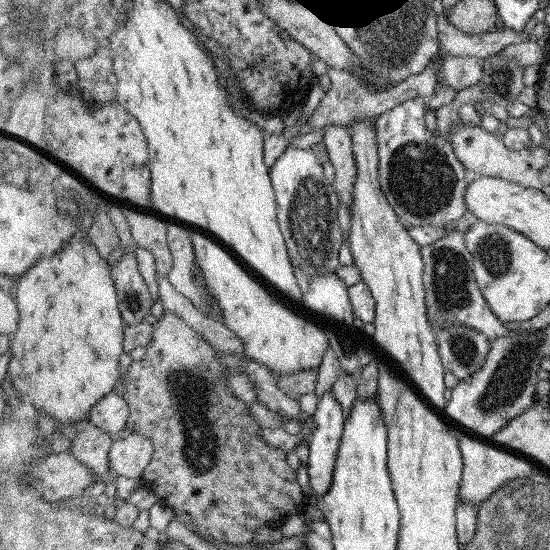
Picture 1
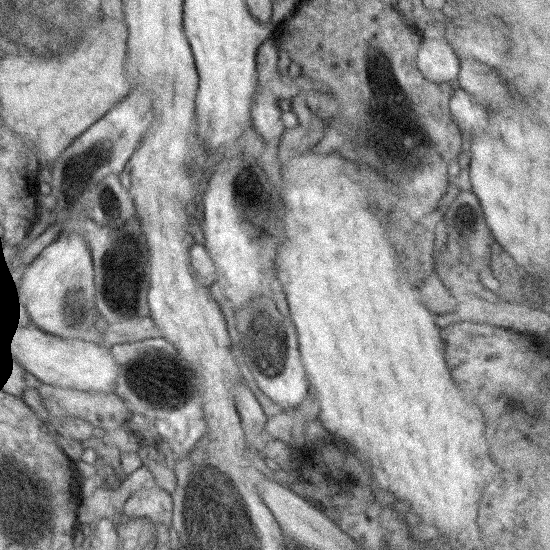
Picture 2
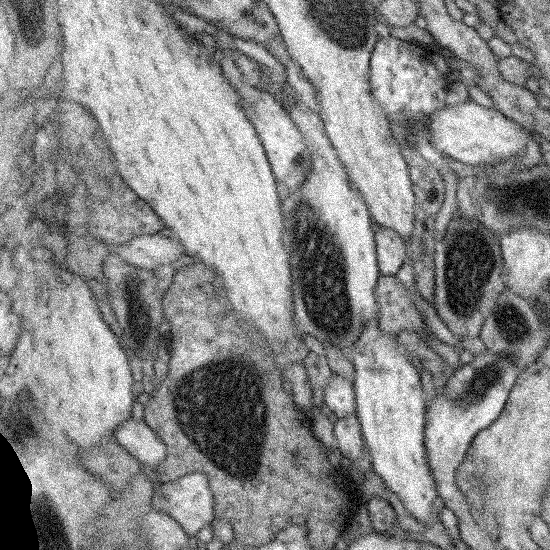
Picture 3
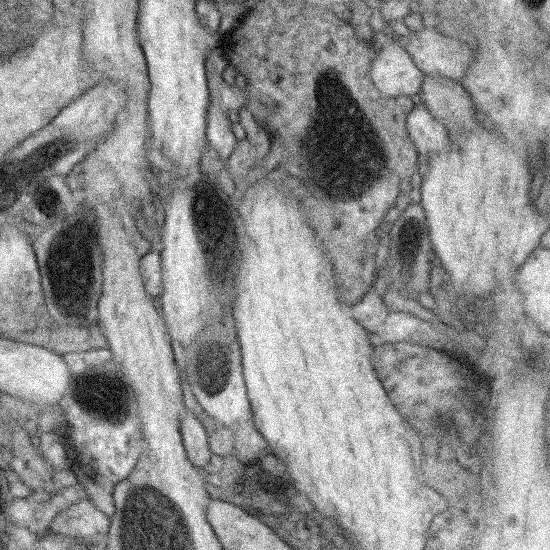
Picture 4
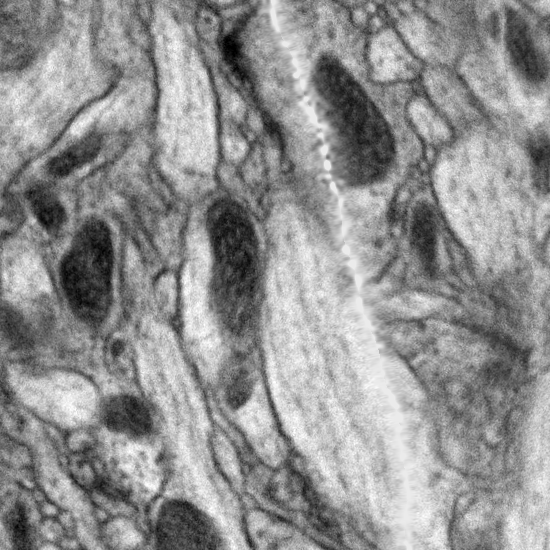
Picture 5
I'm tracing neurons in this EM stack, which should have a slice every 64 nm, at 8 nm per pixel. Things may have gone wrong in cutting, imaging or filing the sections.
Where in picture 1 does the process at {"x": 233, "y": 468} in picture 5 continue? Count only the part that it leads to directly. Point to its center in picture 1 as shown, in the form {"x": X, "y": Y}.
{"x": 338, "y": 140}

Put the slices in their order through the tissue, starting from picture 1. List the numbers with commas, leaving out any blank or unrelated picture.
1, 2, 4, 5, 3

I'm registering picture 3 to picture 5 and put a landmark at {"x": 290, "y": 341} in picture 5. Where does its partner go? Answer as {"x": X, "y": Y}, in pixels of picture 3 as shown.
{"x": 254, "y": 217}

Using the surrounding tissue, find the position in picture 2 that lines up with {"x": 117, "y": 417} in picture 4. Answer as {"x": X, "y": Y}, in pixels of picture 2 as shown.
{"x": 176, "y": 399}

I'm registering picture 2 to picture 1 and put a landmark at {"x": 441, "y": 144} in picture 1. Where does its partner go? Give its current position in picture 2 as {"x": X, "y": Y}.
{"x": 149, "y": 412}

